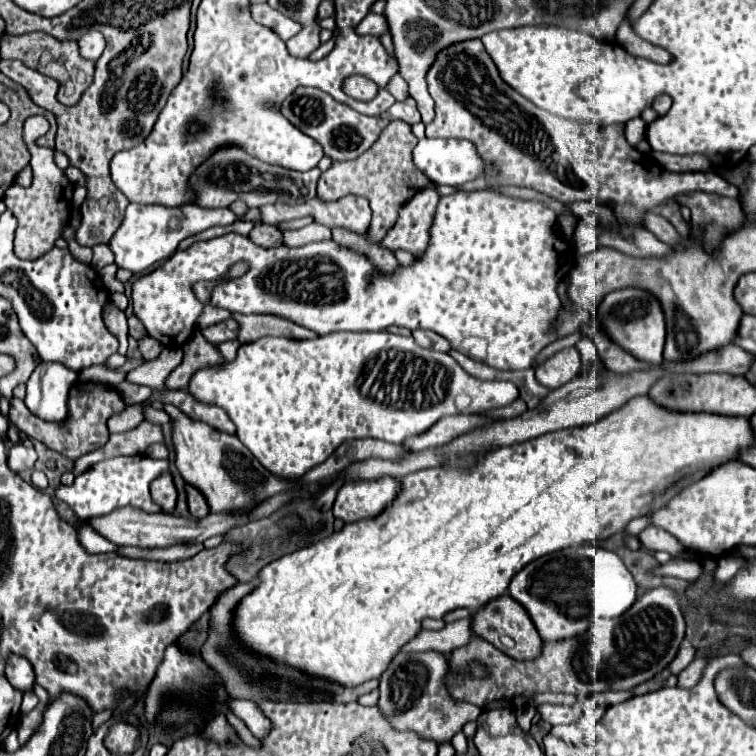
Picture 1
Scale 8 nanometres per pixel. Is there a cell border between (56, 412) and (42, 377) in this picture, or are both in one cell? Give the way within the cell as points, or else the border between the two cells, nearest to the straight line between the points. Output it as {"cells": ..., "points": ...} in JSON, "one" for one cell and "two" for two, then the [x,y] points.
{"cells":"one","points":[[48,394]]}

